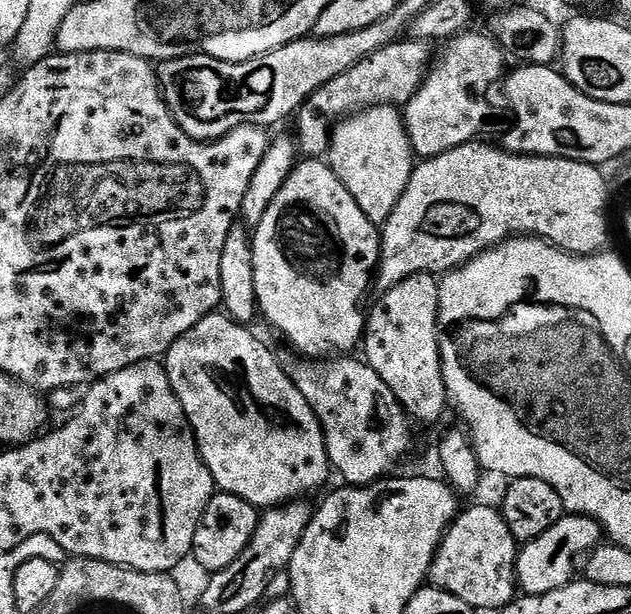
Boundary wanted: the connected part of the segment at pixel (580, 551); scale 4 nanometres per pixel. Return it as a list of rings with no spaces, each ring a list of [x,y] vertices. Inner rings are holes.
[[[561,517],[555,527],[543,531],[543,535],[520,546],[517,554],[517,584],[520,592],[531,597],[541,597],[545,593],[563,588],[574,580],[573,568],[576,565],[578,568],[582,558],[592,553],[602,541],[603,530],[590,517]]]

